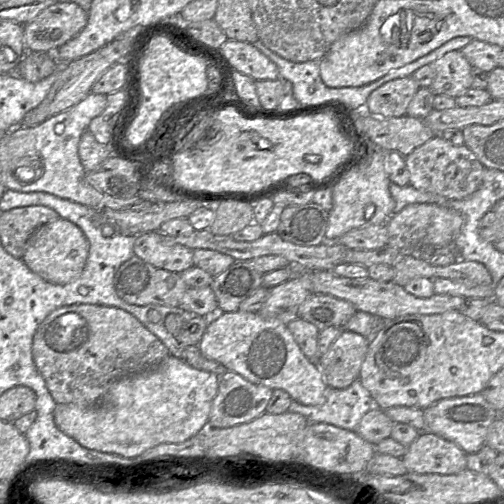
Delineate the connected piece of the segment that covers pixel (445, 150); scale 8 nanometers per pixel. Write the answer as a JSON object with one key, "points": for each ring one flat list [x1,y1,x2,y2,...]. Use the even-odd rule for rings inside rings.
{"points":[[434,136,405,157,409,185,448,199,461,200,476,192,482,184,485,167,465,145,456,146]]}

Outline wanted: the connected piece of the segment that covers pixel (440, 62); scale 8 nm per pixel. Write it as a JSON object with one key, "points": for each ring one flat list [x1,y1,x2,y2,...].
{"points":[[450,51,430,65,433,70,430,88,435,95,456,98,471,88,473,67,461,51]]}

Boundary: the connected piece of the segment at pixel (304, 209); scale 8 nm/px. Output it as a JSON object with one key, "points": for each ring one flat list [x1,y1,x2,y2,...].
{"points":[[307,203,284,208,276,233,285,241,316,246,324,243,329,212,319,204]]}

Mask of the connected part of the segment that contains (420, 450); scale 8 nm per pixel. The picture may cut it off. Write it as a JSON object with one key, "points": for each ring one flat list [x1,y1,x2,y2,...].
{"points":[[420,432,402,460,408,472,452,475,467,469,467,454,454,442,432,432]]}

